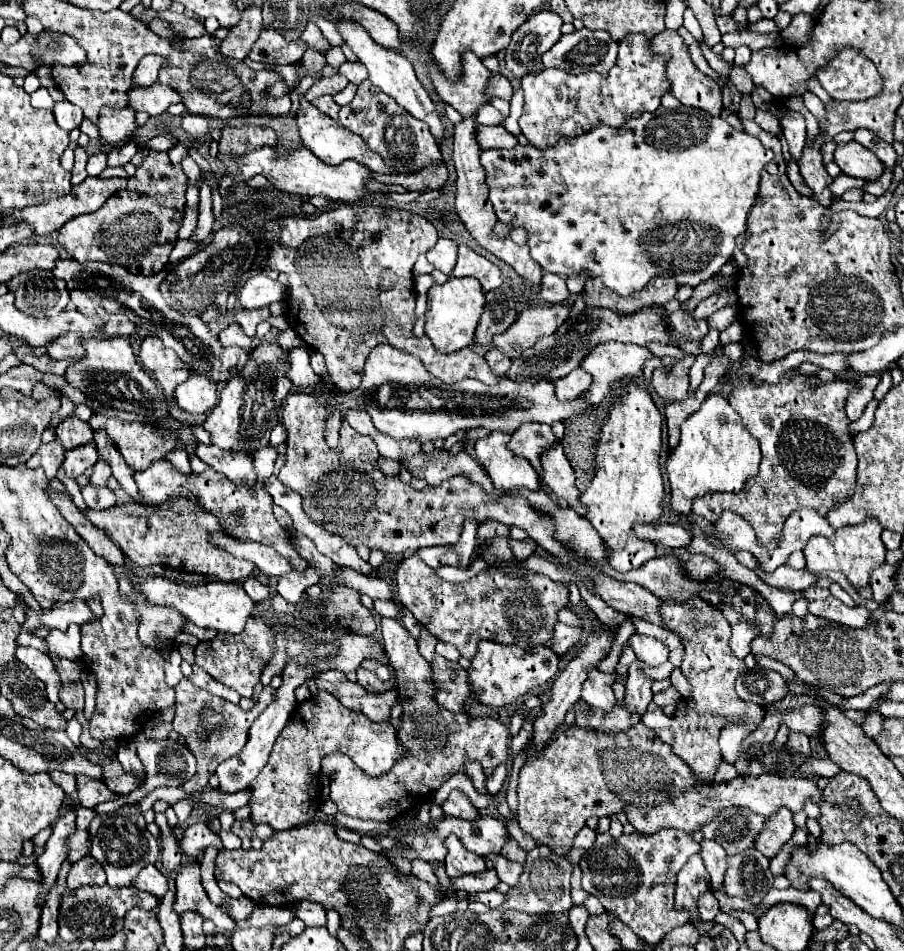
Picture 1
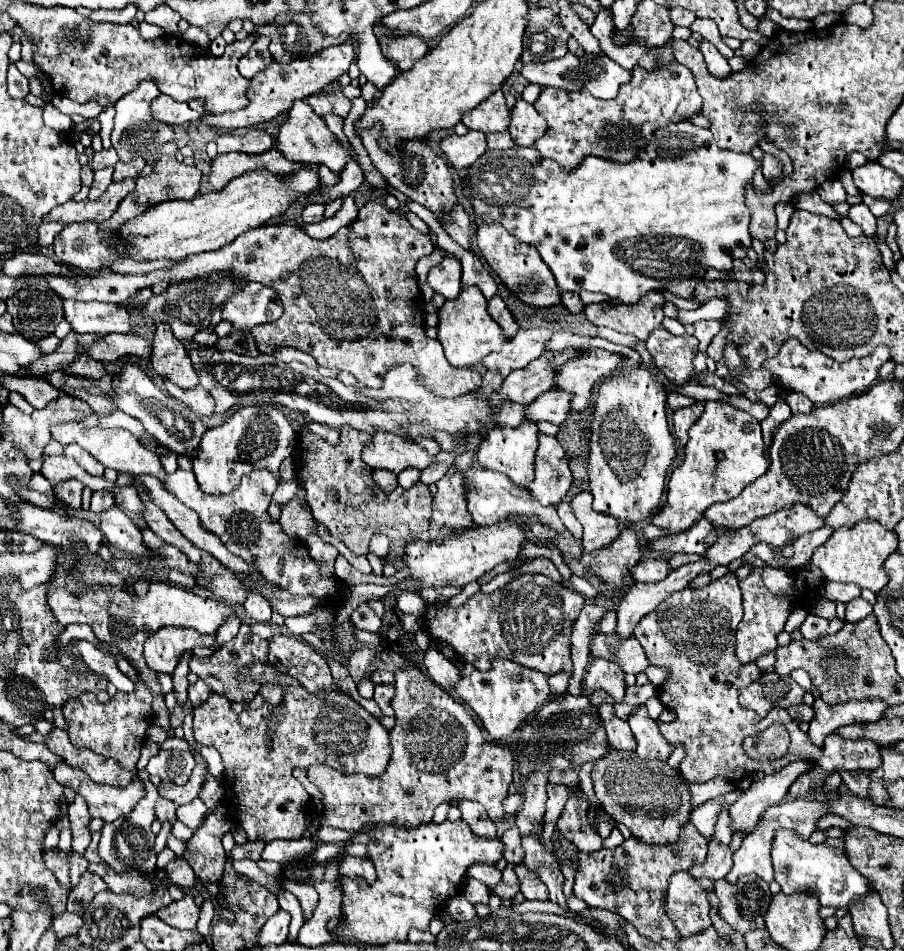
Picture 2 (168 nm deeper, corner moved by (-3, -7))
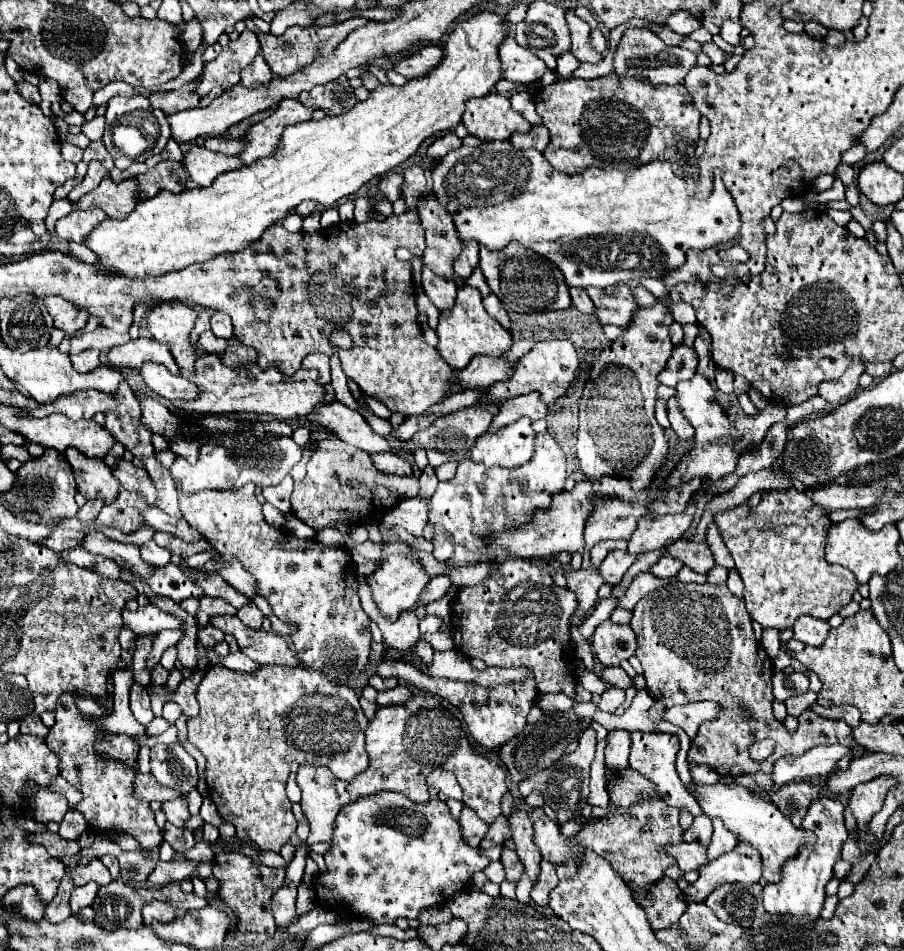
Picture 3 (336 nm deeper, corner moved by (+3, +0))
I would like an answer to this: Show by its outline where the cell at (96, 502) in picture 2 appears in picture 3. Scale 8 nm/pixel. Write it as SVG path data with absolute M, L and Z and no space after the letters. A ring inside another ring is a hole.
M87 499L87 503L77 511L77 519L91 521L91 519L95 519L99 515L101 507L103 507L103 501L101 499Z

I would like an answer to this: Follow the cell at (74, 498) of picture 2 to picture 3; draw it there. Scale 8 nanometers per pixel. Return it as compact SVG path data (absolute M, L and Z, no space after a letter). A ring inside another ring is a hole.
M45 455L35 461L27 461L19 467L17 471L17 481L13 489L9 489L3 497L13 503L17 509L27 509L27 511L37 511L43 519L53 519L61 521L67 517L75 517L77 513L77 503L75 503L75 493L77 493L77 483L73 477L73 471L69 465L59 457L59 455Z

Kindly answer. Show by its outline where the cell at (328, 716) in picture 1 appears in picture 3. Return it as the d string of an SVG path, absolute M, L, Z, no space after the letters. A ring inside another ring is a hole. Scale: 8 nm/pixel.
M209 665L197 689L197 701L201 711L187 721L187 739L207 759L205 779L209 795L223 821L235 825L237 837L247 837L265 851L281 851L297 827L291 801L285 793L293 761L329 763L332 773L341 781L351 781L369 765L369 755L365 753L365 729L369 727L369 719L359 705L357 693L347 685L329 681L315 669L259 665L255 671L241 673L221 665Z

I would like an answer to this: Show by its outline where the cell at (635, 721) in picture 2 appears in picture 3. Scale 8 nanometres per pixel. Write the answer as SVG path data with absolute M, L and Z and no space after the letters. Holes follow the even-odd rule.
M635 731L635 733L631 733L631 741L633 741L633 745L631 745L631 755L629 755L629 767L637 769L645 777L649 777L655 783L657 793L663 797L663 801L667 805L673 805L679 809L685 807L691 811L691 815L701 815L701 807L697 805L695 797L685 789L685 785L681 783L681 779L675 771L675 755L679 751L679 739L675 739L669 733L661 733L661 731L655 731L655 733Z

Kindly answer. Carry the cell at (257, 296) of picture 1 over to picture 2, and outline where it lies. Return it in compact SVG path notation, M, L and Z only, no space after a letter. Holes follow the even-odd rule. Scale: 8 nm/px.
M249 282L239 288L223 304L221 320L231 322L235 332L249 332L259 324L269 324L279 320L283 314L283 304L277 292L259 282Z

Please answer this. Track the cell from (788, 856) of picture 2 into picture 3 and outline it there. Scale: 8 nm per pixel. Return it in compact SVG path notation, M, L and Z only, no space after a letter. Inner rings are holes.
M723 783L695 785L693 795L699 801L705 815L709 815L711 819L719 817L729 831L739 835L739 841L751 843L761 853L763 877L769 883L777 883L781 879L781 865L785 865L785 861L797 857L797 853L803 847L813 845L813 833L805 833L805 829L795 827L785 815L779 813L779 809L771 801L765 801L747 787L723 785Z

